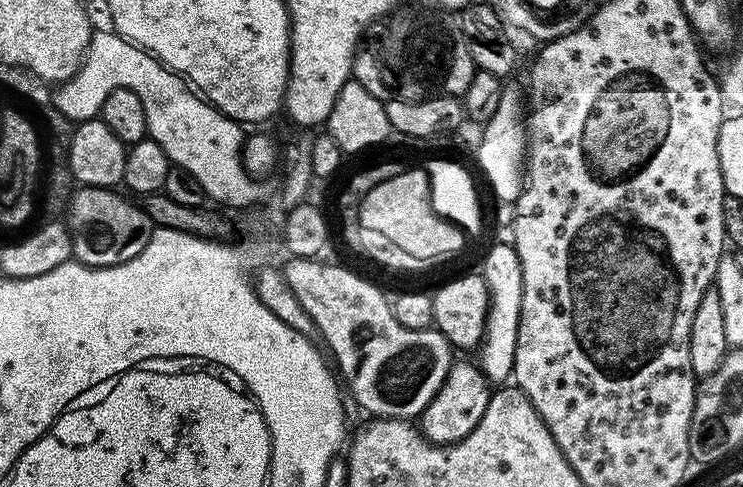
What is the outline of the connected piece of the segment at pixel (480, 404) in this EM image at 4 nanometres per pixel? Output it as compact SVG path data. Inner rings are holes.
M457 359L450 366L438 394L426 406L426 410L418 417L420 433L432 444L457 444L478 422L482 422L482 414L486 414L486 406L490 395L490 383L477 363Z

